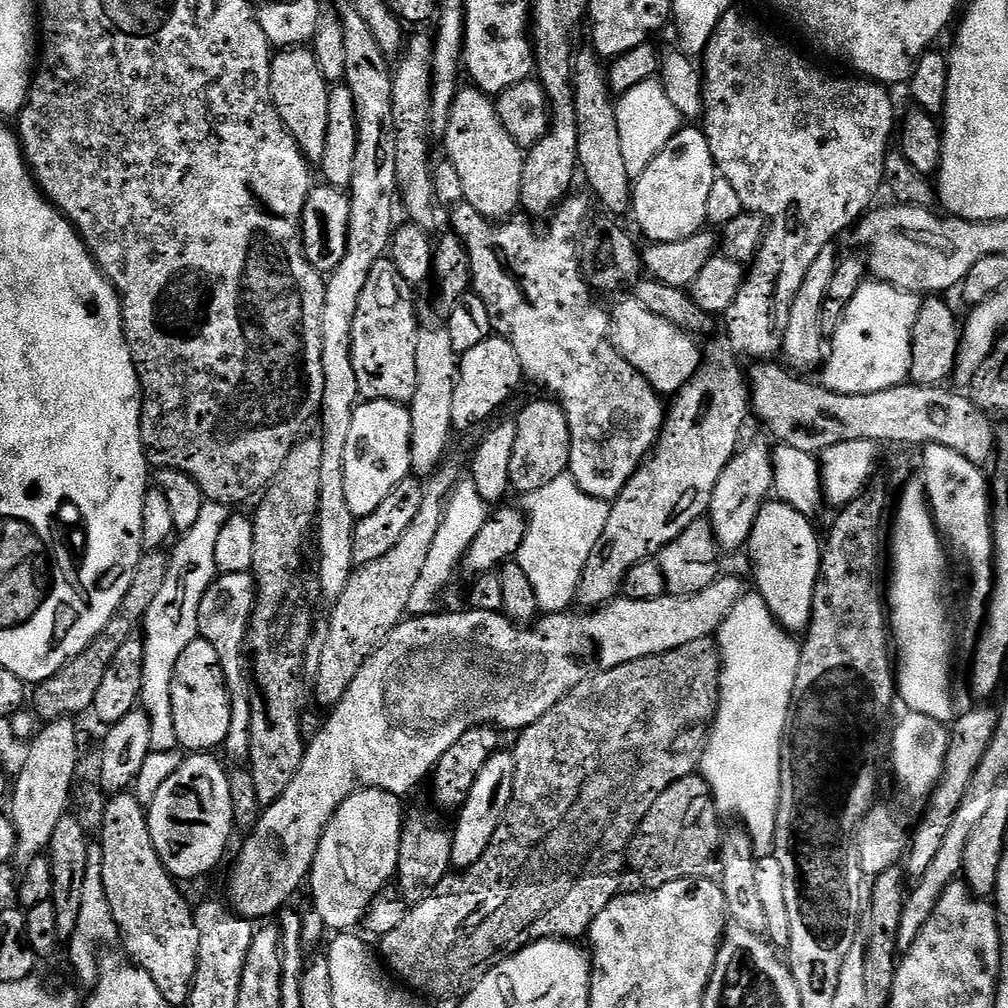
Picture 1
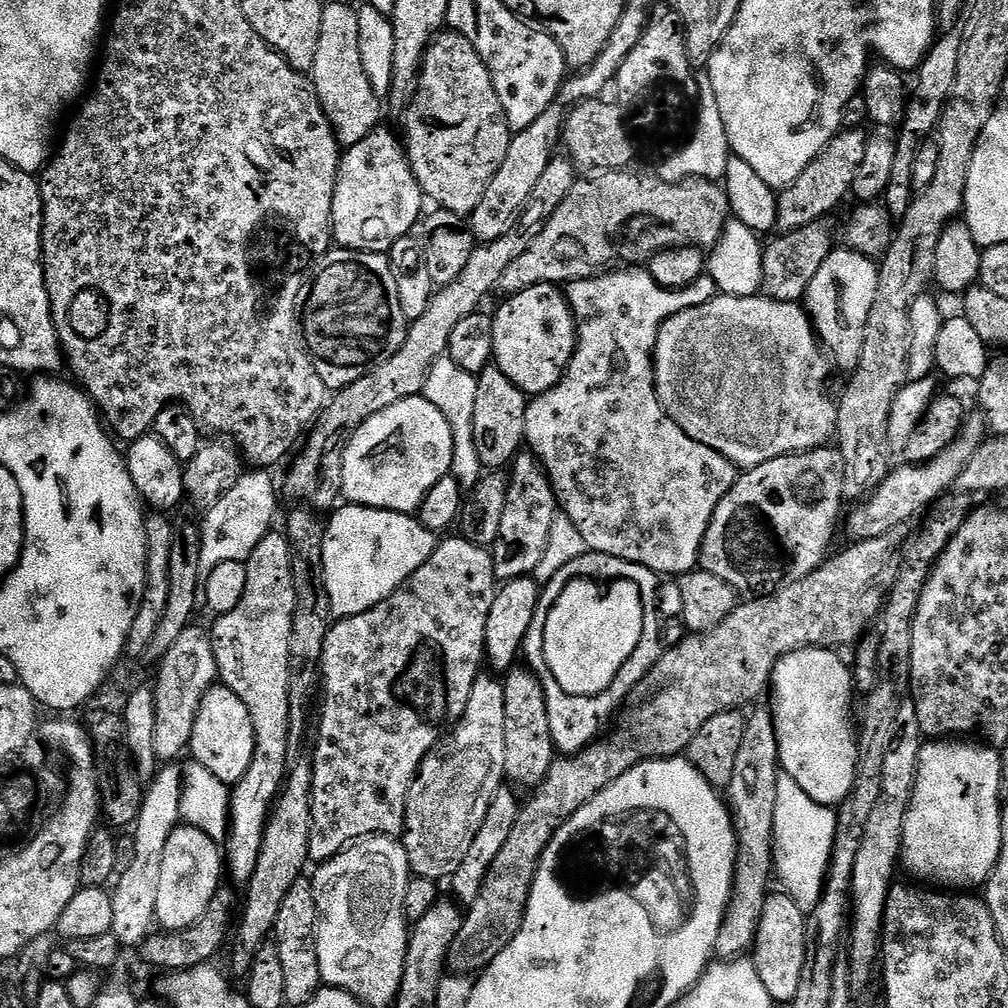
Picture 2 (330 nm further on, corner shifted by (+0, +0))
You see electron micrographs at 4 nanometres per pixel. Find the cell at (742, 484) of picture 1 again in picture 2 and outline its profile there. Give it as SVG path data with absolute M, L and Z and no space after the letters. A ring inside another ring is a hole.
M840 246L828 255L826 262L822 262L818 274L814 274L814 282L810 282L808 287L806 311L819 343L825 349L844 348L844 364L848 370L855 369L860 360L866 318L870 314L870 306L874 306L874 290L878 290L879 273L873 257L850 252Z

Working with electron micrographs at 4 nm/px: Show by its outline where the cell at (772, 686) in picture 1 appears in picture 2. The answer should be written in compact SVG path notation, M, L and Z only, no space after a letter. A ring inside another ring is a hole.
M785 779L778 786L773 832L773 869L779 887L804 913L812 912L824 887L825 874L832 859L834 834L837 832L837 811L829 805L815 803L793 780Z

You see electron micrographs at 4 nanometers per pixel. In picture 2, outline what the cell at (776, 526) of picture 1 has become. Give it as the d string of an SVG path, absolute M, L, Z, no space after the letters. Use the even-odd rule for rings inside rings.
M800 648L796 652L786 654L778 663L776 669L772 671L772 683L770 685L770 696L772 692L772 704L770 711L772 720L776 724L776 737L778 738L778 750L780 751L780 767L783 775L789 780L793 780L813 799L815 803L829 806L838 806L848 797L850 790L854 786L854 770L856 769L856 759L858 758L858 736L854 731L854 720L848 717L848 711L852 708L852 692L854 693L854 672L848 668L835 656L832 648Z

